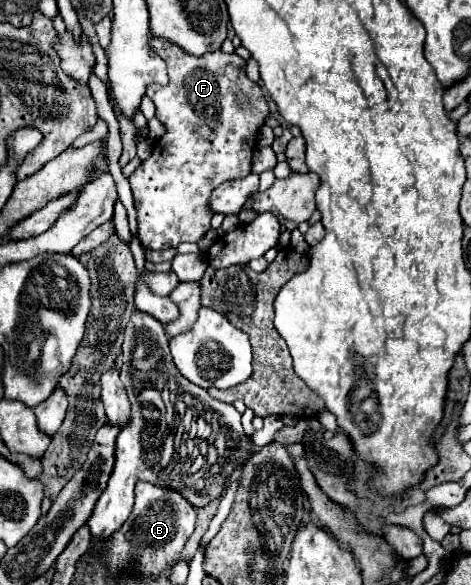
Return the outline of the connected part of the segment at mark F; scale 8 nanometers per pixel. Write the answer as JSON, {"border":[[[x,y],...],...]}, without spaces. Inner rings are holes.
{"border":[[[152,37],[152,49],[166,61],[168,65],[168,87],[148,87],[148,97],[156,105],[156,117],[166,127],[166,133],[154,143],[152,155],[140,163],[140,167],[128,177],[130,189],[134,195],[134,207],[138,215],[138,233],[140,241],[148,249],[170,249],[180,243],[198,243],[204,233],[210,229],[212,211],[208,211],[208,195],[222,183],[242,179],[252,171],[252,153],[256,147],[258,131],[268,117],[268,103],[258,83],[248,81],[244,73],[246,61],[236,53],[226,55],[222,51],[214,51],[202,57],[194,57],[186,53],[176,43]],[[230,73],[236,73],[236,81],[230,81]],[[242,89],[246,93],[236,93]]]}

